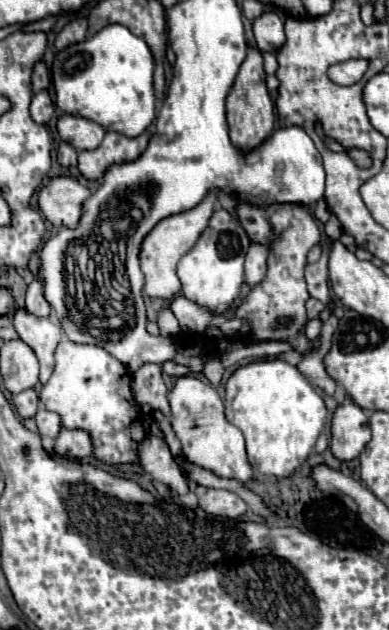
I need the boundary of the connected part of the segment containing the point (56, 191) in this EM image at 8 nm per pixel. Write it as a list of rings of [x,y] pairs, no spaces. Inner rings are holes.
[[[53,177],[39,191],[39,209],[55,227],[75,227],[81,217],[81,203],[91,191],[75,177]]]

